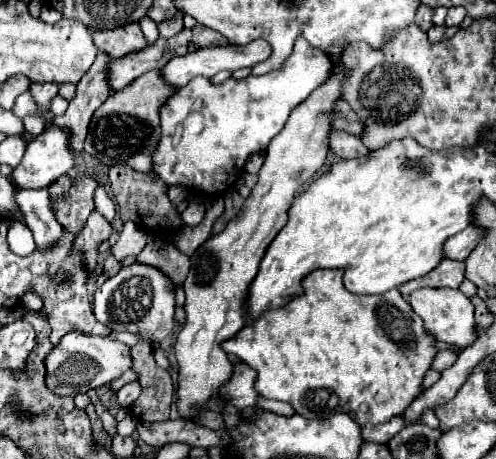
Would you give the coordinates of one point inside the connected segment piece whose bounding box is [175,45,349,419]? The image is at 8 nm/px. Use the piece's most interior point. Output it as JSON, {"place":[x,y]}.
{"place":[222,269]}

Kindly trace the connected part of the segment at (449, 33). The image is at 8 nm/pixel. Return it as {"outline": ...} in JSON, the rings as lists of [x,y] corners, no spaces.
{"outline":[[[433,25],[433,27],[427,31],[431,43],[435,43],[435,41],[447,41],[447,39],[451,39],[455,33],[457,33],[457,27],[447,27],[447,25],[441,25],[441,27]]]}

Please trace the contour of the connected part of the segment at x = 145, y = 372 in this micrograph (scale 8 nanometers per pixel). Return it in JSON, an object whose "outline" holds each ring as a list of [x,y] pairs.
{"outline":[[[139,341],[137,345],[133,345],[131,357],[131,369],[137,373],[137,381],[143,387],[139,399],[129,407],[131,415],[141,423],[167,421],[175,393],[171,375],[155,363],[153,345],[149,341]]]}

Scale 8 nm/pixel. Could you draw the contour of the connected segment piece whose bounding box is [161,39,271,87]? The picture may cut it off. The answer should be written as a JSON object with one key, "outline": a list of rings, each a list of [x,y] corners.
{"outline":[[[255,39],[251,41],[249,45],[223,45],[223,47],[201,47],[197,49],[195,53],[187,53],[187,55],[179,55],[179,57],[173,57],[163,69],[161,69],[161,77],[165,79],[167,85],[171,87],[181,87],[181,85],[187,85],[193,77],[201,75],[201,77],[207,77],[211,79],[215,73],[227,69],[227,71],[237,71],[241,67],[253,67],[255,63],[259,61],[265,61],[267,57],[271,55],[271,45],[263,39]]]}

